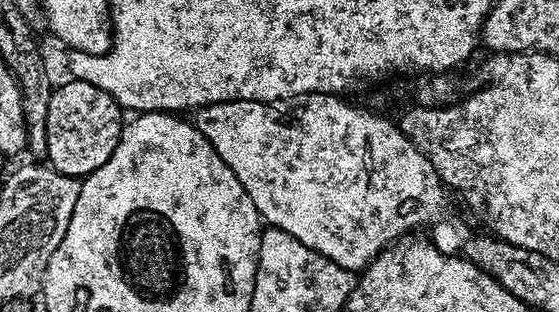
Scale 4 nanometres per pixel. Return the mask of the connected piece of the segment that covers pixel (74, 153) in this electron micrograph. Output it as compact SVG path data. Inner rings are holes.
M70 78L68 82L54 90L47 105L47 163L64 175L84 177L115 153L123 111L106 91L91 85L88 79Z

